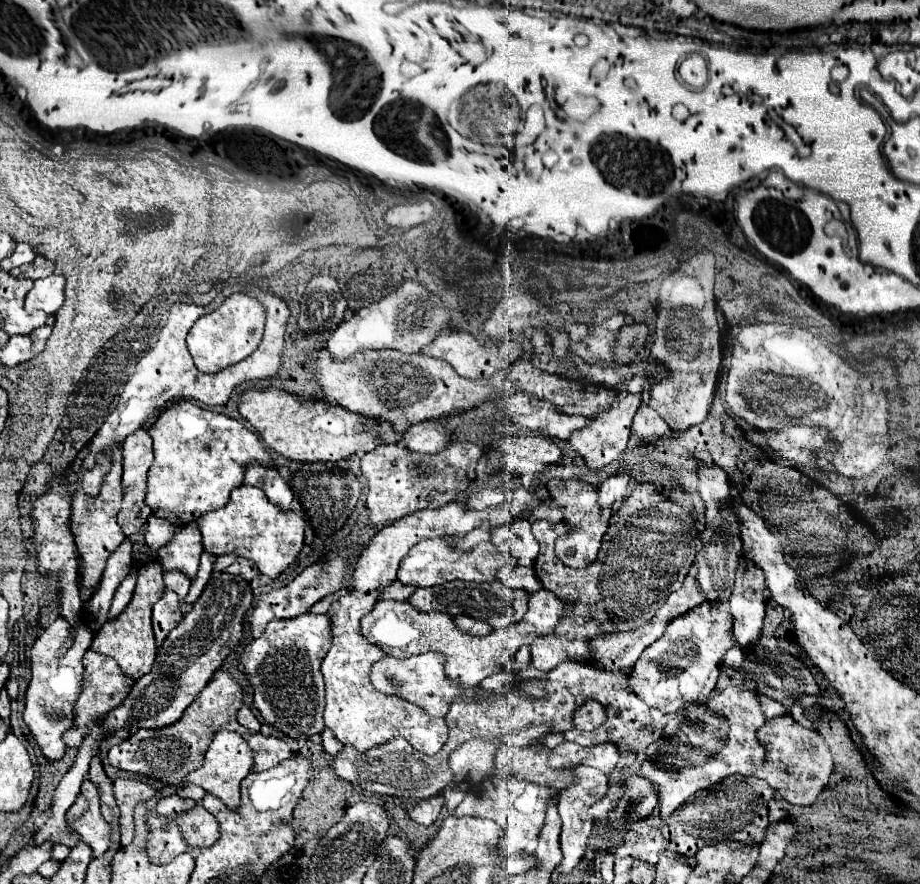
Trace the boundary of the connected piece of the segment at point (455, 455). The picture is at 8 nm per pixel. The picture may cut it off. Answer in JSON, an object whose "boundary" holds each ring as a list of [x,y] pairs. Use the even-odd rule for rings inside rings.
{"boundary":[[[455,441],[447,449],[435,455],[419,455],[405,451],[399,445],[381,445],[377,451],[365,453],[361,459],[361,471],[367,479],[367,509],[373,525],[389,525],[419,509],[437,509],[455,501],[475,479],[475,465],[483,449],[469,441]],[[415,463],[429,465],[429,475],[417,477],[413,473]]]}

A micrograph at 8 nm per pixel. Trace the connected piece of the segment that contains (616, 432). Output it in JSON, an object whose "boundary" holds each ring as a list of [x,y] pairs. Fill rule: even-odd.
{"boundary":[[[621,393],[617,405],[599,413],[583,429],[579,429],[571,435],[571,449],[577,451],[585,459],[589,469],[593,469],[593,471],[603,469],[605,465],[615,461],[619,455],[623,455],[623,451],[627,449],[627,443],[629,443],[631,421],[633,421],[633,415],[639,409],[639,405],[641,405],[641,393]]]}

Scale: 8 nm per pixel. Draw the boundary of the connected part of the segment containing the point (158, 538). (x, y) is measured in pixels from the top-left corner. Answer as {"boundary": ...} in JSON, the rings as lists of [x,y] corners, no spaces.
{"boundary":[[[151,515],[147,521],[147,533],[145,533],[145,543],[151,549],[163,547],[169,539],[173,537],[173,525],[167,519]]]}

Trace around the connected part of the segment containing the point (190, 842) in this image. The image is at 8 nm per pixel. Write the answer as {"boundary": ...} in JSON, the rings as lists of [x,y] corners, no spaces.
{"boundary":[[[201,805],[187,811],[185,815],[177,815],[177,827],[181,829],[189,849],[211,847],[219,839],[217,819],[209,811],[205,811]]]}

